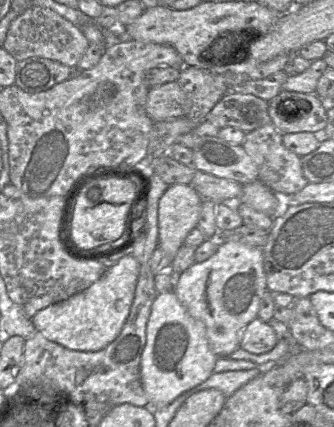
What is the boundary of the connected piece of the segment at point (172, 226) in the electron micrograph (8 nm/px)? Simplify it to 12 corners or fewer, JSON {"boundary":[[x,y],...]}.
{"boundary":[[190,185],[159,201],[158,246],[174,260],[198,225],[203,198]]}

